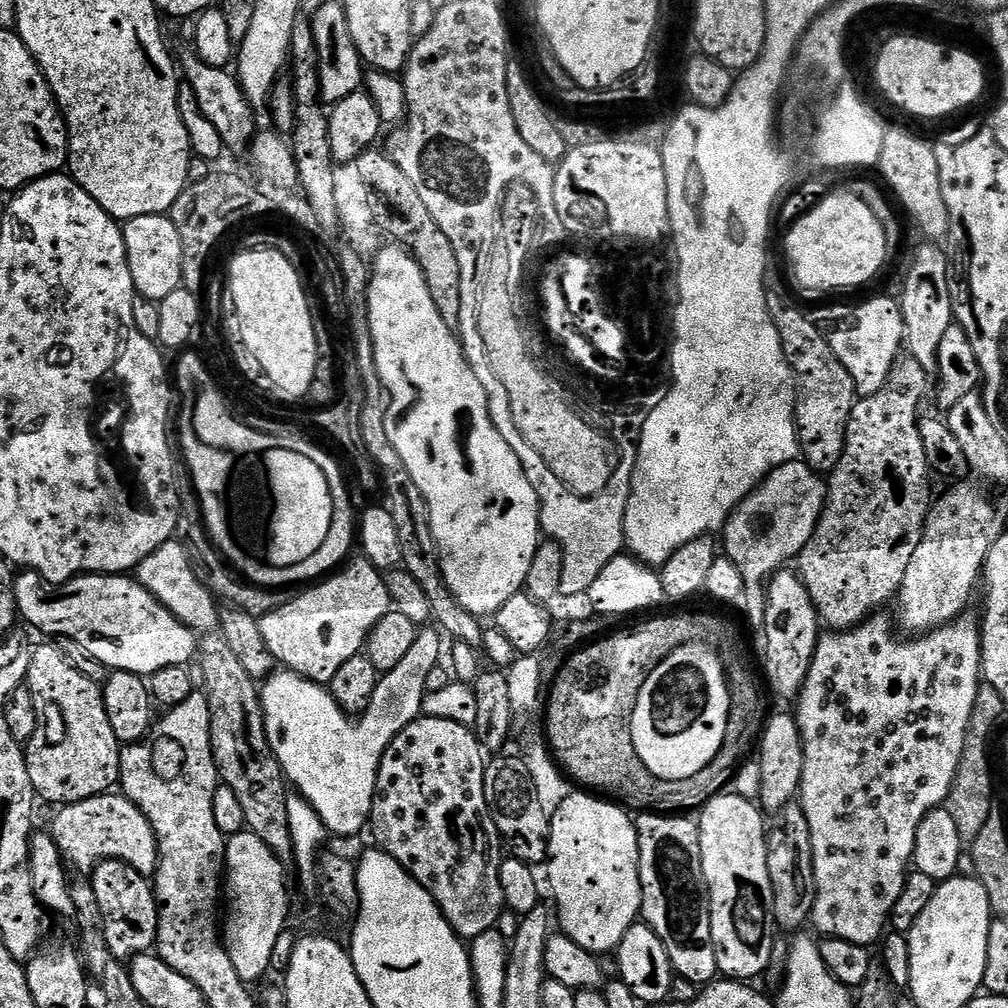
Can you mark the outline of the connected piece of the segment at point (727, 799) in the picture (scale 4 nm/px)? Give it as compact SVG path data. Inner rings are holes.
M721 794L709 800L698 812L700 830L700 853L702 874L708 887L710 902L710 926L712 941L718 958L718 973L721 977L737 982L752 982L772 964L776 952L776 895L768 869L768 838L765 813L744 796Z

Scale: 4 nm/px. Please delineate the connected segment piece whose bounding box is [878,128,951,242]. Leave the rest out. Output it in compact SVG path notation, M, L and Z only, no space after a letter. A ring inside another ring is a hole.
M887 129L883 138L883 152L878 170L890 184L903 206L913 214L921 232L938 242L951 233L949 210L942 195L941 175L935 147L900 130Z

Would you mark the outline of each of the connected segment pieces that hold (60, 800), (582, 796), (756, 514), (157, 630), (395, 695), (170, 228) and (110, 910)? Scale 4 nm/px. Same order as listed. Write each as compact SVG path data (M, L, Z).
M44 642L36 644L30 670L28 671L27 687L31 688L36 697L38 711L42 723L35 736L26 748L28 758L28 773L36 788L36 795L41 801L49 800L55 806L82 802L86 798L103 796L111 793L120 783L120 754L122 745L114 734L114 726L108 717L104 705L104 689L95 684L80 668L72 665L72 660L59 648L59 643Z
M584 790L573 791L562 806L558 806L557 812L550 816L547 868L548 884L556 899L555 915L559 931L593 954L615 953L626 930L637 923L642 902L640 847L633 817L621 805L599 795Z
M807 462L783 464L768 473L756 491L751 492L729 516L722 529L722 552L732 560L745 582L763 585L766 578L781 571L776 552L796 534L802 516L819 516L818 508L826 508L822 498L825 483L825 477Z
M24 570L15 577L14 587L16 590L16 611L21 617L24 616L40 632L45 632L45 637L60 638L56 636L65 636L68 640L77 640L94 659L100 664L105 664L108 670L118 672L132 672L136 676L150 678L158 670L166 670L166 666L178 666L179 664L188 666L197 659L198 656L198 636L191 628L185 626L178 617L172 615L169 608L163 608L162 605L154 598L150 590L146 590L135 578L125 578L120 574L85 574L76 576L73 580L68 580L65 584L50 584L44 577L33 570Z
M424 626L417 631L416 641L406 653L406 658L389 672L383 673L376 683L369 708L353 718L344 712L325 685L315 684L296 672L273 671L263 681L260 705L264 707L264 725L270 746L284 771L287 783L308 801L308 805L322 818L325 829L336 836L356 836L369 827L372 803L376 797L378 770L390 742L406 725L421 715L425 707L426 677L440 663L441 633L435 627Z
M171 215L143 216L127 221L123 225L126 258L130 266L130 274L134 278L134 286L141 297L153 302L166 298L166 294L174 294L184 283L182 270L182 238L178 238L178 226L174 226Z
M101 860L91 873L90 879L100 907L104 944L112 951L109 952L111 959L131 962L135 956L151 953L156 946L156 935L160 925L160 905L149 877L126 860Z

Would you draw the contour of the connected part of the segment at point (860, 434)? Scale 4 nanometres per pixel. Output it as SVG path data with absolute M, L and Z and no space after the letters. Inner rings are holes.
M913 358L906 359L905 364L897 363L891 376L877 393L872 396L861 396L852 407L852 413L848 419L848 437L844 443L844 453L838 462L838 466L830 473L830 503L817 527L816 533L810 538L810 542L800 551L798 557L798 575L804 581L810 598L816 607L816 615L829 629L847 630L858 624L864 623L869 616L879 613L880 608L887 600L897 599L902 582L906 578L906 566L910 566L910 558L914 558L914 550L918 550L918 542L924 537L924 526L928 523L929 515L934 503L932 496L932 478L934 472L929 467L926 450L923 448L922 438L919 436L919 422L921 417L916 414L916 407L924 400L928 392L928 380L930 373L922 368L918 361Z

